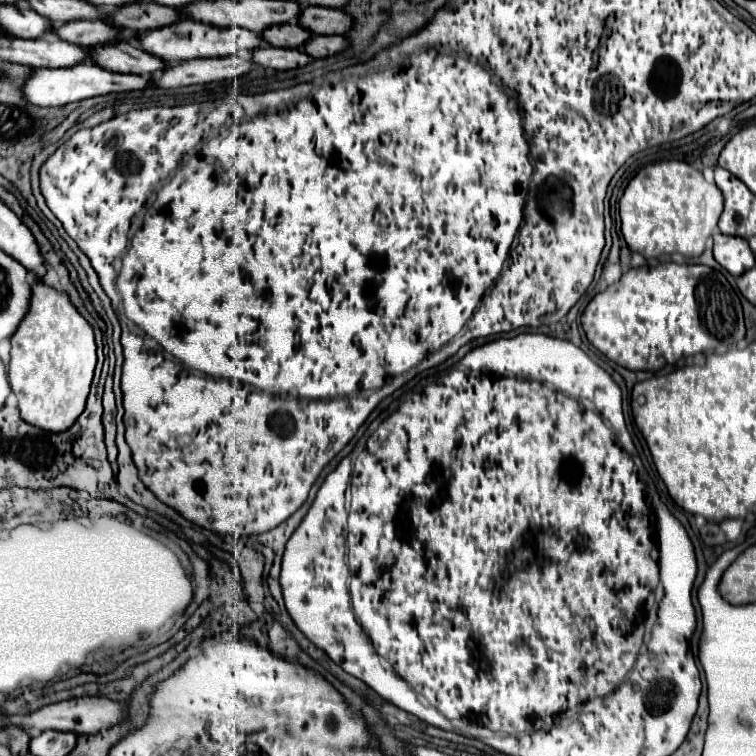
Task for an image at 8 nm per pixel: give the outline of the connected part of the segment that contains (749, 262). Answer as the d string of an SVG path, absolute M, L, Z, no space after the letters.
M721 232L713 234L715 246L713 246L713 254L715 260L733 276L739 276L747 270L751 270L755 266L755 258L753 252L747 244L745 238L739 236L725 236Z

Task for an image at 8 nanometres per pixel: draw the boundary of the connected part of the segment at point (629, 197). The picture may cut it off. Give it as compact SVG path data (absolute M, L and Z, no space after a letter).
M669 160L645 166L627 186L619 200L621 234L631 252L649 258L679 252L687 258L701 256L723 212L723 196L715 184L709 184L699 170L687 162Z

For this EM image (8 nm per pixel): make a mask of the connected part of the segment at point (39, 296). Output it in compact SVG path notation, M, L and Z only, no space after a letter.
M33 280L31 302L27 316L11 336L11 362L9 362L9 384L17 396L21 418L41 430L61 432L67 430L85 408L93 370L97 364L95 356L95 334L91 324L77 312L71 298L43 280Z

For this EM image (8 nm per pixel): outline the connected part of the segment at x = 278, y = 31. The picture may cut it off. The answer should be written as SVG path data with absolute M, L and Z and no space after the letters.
M287 22L283 26L267 28L261 36L271 46L277 46L277 48L299 48L301 50L301 46L305 46L313 34L309 30L305 30L303 26L299 26L297 22Z

